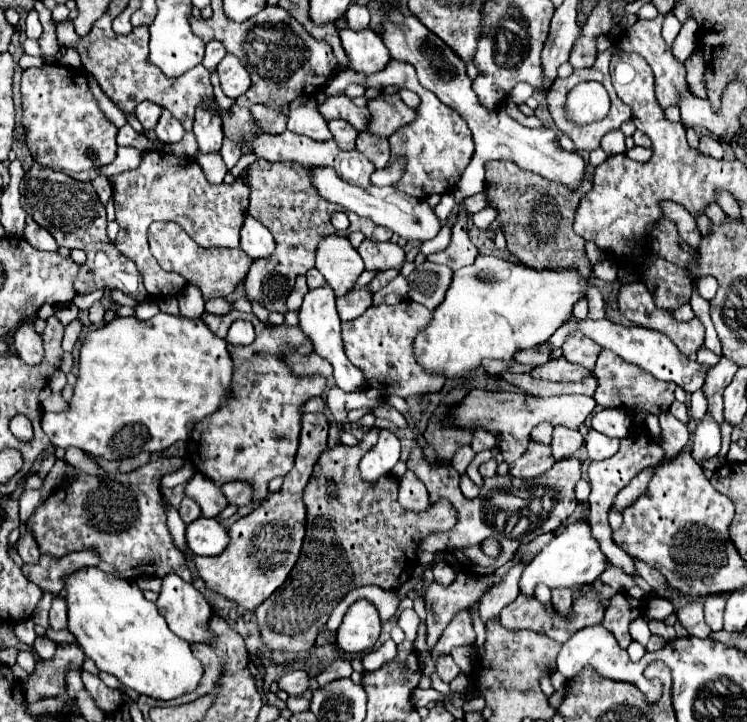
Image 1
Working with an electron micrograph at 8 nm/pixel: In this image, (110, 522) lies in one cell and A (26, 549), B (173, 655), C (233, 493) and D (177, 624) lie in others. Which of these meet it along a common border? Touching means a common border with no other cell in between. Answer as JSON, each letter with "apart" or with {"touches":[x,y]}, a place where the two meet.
{"A":{"touches":[35,539]},"B":{"touches":[128,579]},"C":"apart","D":{"touches":[177,575]}}

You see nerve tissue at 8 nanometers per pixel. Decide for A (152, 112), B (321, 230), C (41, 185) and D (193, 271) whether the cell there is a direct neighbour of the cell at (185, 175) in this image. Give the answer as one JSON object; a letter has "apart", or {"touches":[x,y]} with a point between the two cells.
{"A":"apart","B":{"touches":[249,189]},"C":{"touches":[132,262]},"D":{"touches":[188,236]}}

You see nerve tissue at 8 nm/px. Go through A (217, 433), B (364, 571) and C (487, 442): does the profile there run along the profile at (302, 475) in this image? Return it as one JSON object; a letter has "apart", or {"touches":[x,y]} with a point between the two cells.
{"A":{"touches":[297,446]},"B":{"touches":[304,533]},"C":"apart"}

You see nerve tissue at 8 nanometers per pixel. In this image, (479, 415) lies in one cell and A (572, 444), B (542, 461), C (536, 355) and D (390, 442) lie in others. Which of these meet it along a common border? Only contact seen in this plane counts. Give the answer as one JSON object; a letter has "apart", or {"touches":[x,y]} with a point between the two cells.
{"A":{"touches":[566,426]},"B":{"touches":[522,453]},"C":"apart","D":"apart"}

